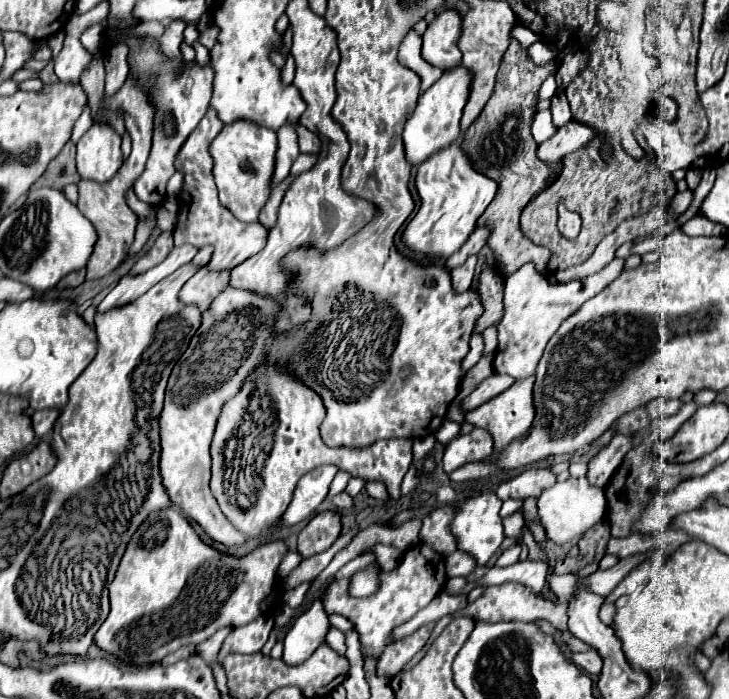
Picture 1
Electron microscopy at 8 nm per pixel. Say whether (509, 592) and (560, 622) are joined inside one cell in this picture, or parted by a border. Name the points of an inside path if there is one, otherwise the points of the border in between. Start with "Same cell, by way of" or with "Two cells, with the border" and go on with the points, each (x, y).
Same cell, by way of (539, 611)

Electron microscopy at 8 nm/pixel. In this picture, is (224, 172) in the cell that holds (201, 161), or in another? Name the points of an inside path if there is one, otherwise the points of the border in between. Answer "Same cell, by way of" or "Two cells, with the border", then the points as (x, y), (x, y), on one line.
Two cells, with the border (223, 128), (210, 144), (209, 153), (213, 160), (212, 172), (218, 189), (219, 199), (231, 211)

